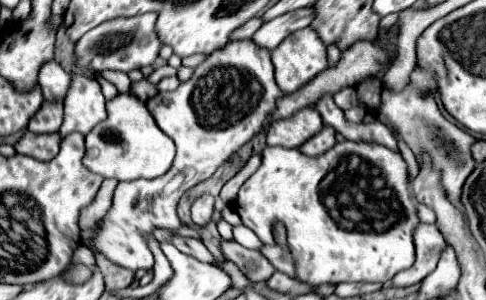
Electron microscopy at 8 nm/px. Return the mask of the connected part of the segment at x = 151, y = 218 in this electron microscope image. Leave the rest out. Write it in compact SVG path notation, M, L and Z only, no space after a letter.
M250 38L230 42L230 46L226 46L226 50L216 50L212 56L208 56L208 60L204 60L196 68L194 76L188 82L180 84L178 90L158 92L152 100L146 102L146 106L152 112L158 128L174 140L174 144L178 148L176 160L172 164L172 168L160 178L132 180L132 182L118 184L118 188L114 192L114 204L112 204L110 212L102 218L100 232L98 232L96 240L92 242L92 246L98 252L102 252L104 256L108 256L118 266L124 266L130 270L152 268L154 256L144 240L144 234L152 234L152 230L158 226L172 228L172 230L182 226L180 218L176 216L176 204L178 204L180 196L188 188L210 178L242 144L246 144L254 134L258 134L264 128L266 118L270 118L270 110L274 110L274 102L278 98L282 98L282 92L278 90L278 86L274 82L274 66L272 66L270 54L260 54L260 48L256 44L252 44Z

